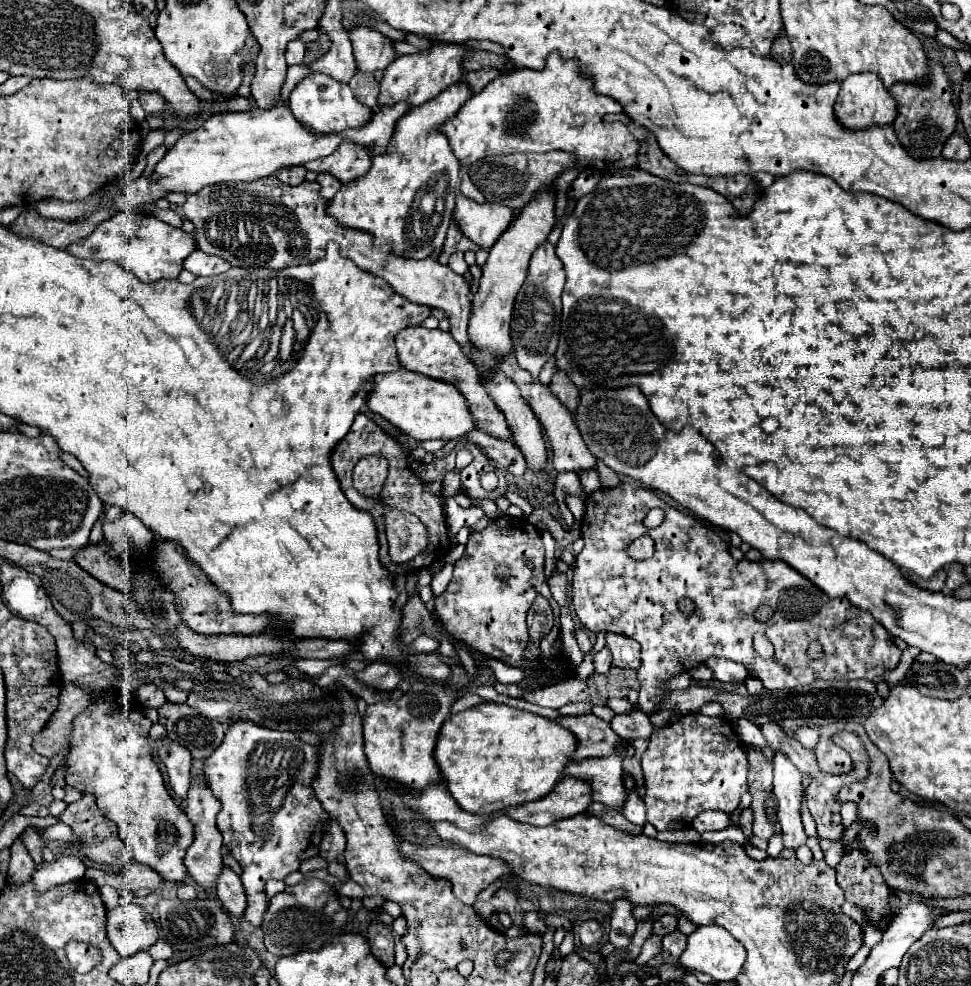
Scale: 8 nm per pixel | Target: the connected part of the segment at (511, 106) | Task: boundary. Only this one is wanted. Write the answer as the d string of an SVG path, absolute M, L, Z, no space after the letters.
M550 56L546 60L544 70L530 70L518 68L510 74L500 74L482 92L474 94L466 100L466 104L458 110L458 114L444 124L440 124L440 132L448 138L454 156L458 156L462 166L470 166L472 162L492 156L492 154L516 154L516 152L550 152L550 150L564 150L572 152L578 158L578 164L584 168L594 168L600 172L606 170L628 170L638 168L636 152L640 144L628 132L626 124L622 122L604 122L602 118L610 112L622 112L618 100L612 96L600 96L592 88L592 80L580 72L576 60L562 60L560 56Z

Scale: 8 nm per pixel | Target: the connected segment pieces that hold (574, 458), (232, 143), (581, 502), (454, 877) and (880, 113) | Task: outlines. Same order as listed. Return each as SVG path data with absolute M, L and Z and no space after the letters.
M514 352L502 356L500 370L504 374L508 374L508 378L512 378L518 384L524 400L530 404L530 408L536 412L538 420L542 422L544 432L546 432L546 436L548 436L548 440L552 444L554 468L558 472L576 472L576 474L582 474L582 472L588 472L588 470L596 470L596 456L592 456L588 452L588 448L586 448L586 444L584 444L584 440L582 440L582 436L580 436L580 432L578 432L578 428L574 424L574 418L572 418L570 410L556 398L556 394L552 394L552 390L548 386L544 386L540 380L534 380L530 372L524 372L524 368L520 368L516 364Z
M402 102L392 106L380 106L378 110L374 110L372 120L364 128L358 128L358 132L338 132L338 134L324 134L324 136L306 130L286 106L274 106L270 110L252 108L248 112L214 114L198 130L186 132L172 148L168 148L166 156L156 164L156 170L150 178L138 178L132 184L128 184L116 198L116 204L120 210L132 212L140 204L148 204L148 202L152 204L172 190L198 192L204 186L220 184L220 182L264 180L268 176L276 176L276 172L336 152L340 140L352 140L352 144L360 144L362 148L372 148L374 154L384 154L388 142L392 140L392 132L398 120L408 110L410 108Z
M567 496L566 504L577 521L581 521L585 514L585 500L575 496Z
M402 842L398 846L398 850L412 858L414 862L418 862L428 874L436 876L436 878L446 878L452 882L452 890L456 894L456 898L468 906L474 904L474 896L484 890L488 884L504 878L504 876L512 876L512 870L508 868L508 864L504 864L504 860L496 860L494 856L476 856L472 852L468 852L466 848L460 846L420 846L420 844L410 844L410 842Z
M864 72L864 74L852 74L840 84L840 94L834 104L836 120L846 130L868 130L872 126L888 126L896 118L896 102L884 88L884 84L878 80L876 74Z

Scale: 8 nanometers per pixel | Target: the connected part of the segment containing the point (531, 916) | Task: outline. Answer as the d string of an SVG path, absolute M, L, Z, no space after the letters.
M526 912L526 916L524 916L524 926L530 930L530 932L534 932L534 934L544 934L546 932L546 924L544 924L544 920L540 920L540 916L538 916L538 912Z

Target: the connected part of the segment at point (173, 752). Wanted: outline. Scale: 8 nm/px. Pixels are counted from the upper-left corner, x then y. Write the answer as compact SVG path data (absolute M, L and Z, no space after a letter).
M170 738L158 740L158 756L166 766L168 772L168 782L172 790L184 798L188 788L190 788L190 766L192 766L192 756L184 746L174 744Z

